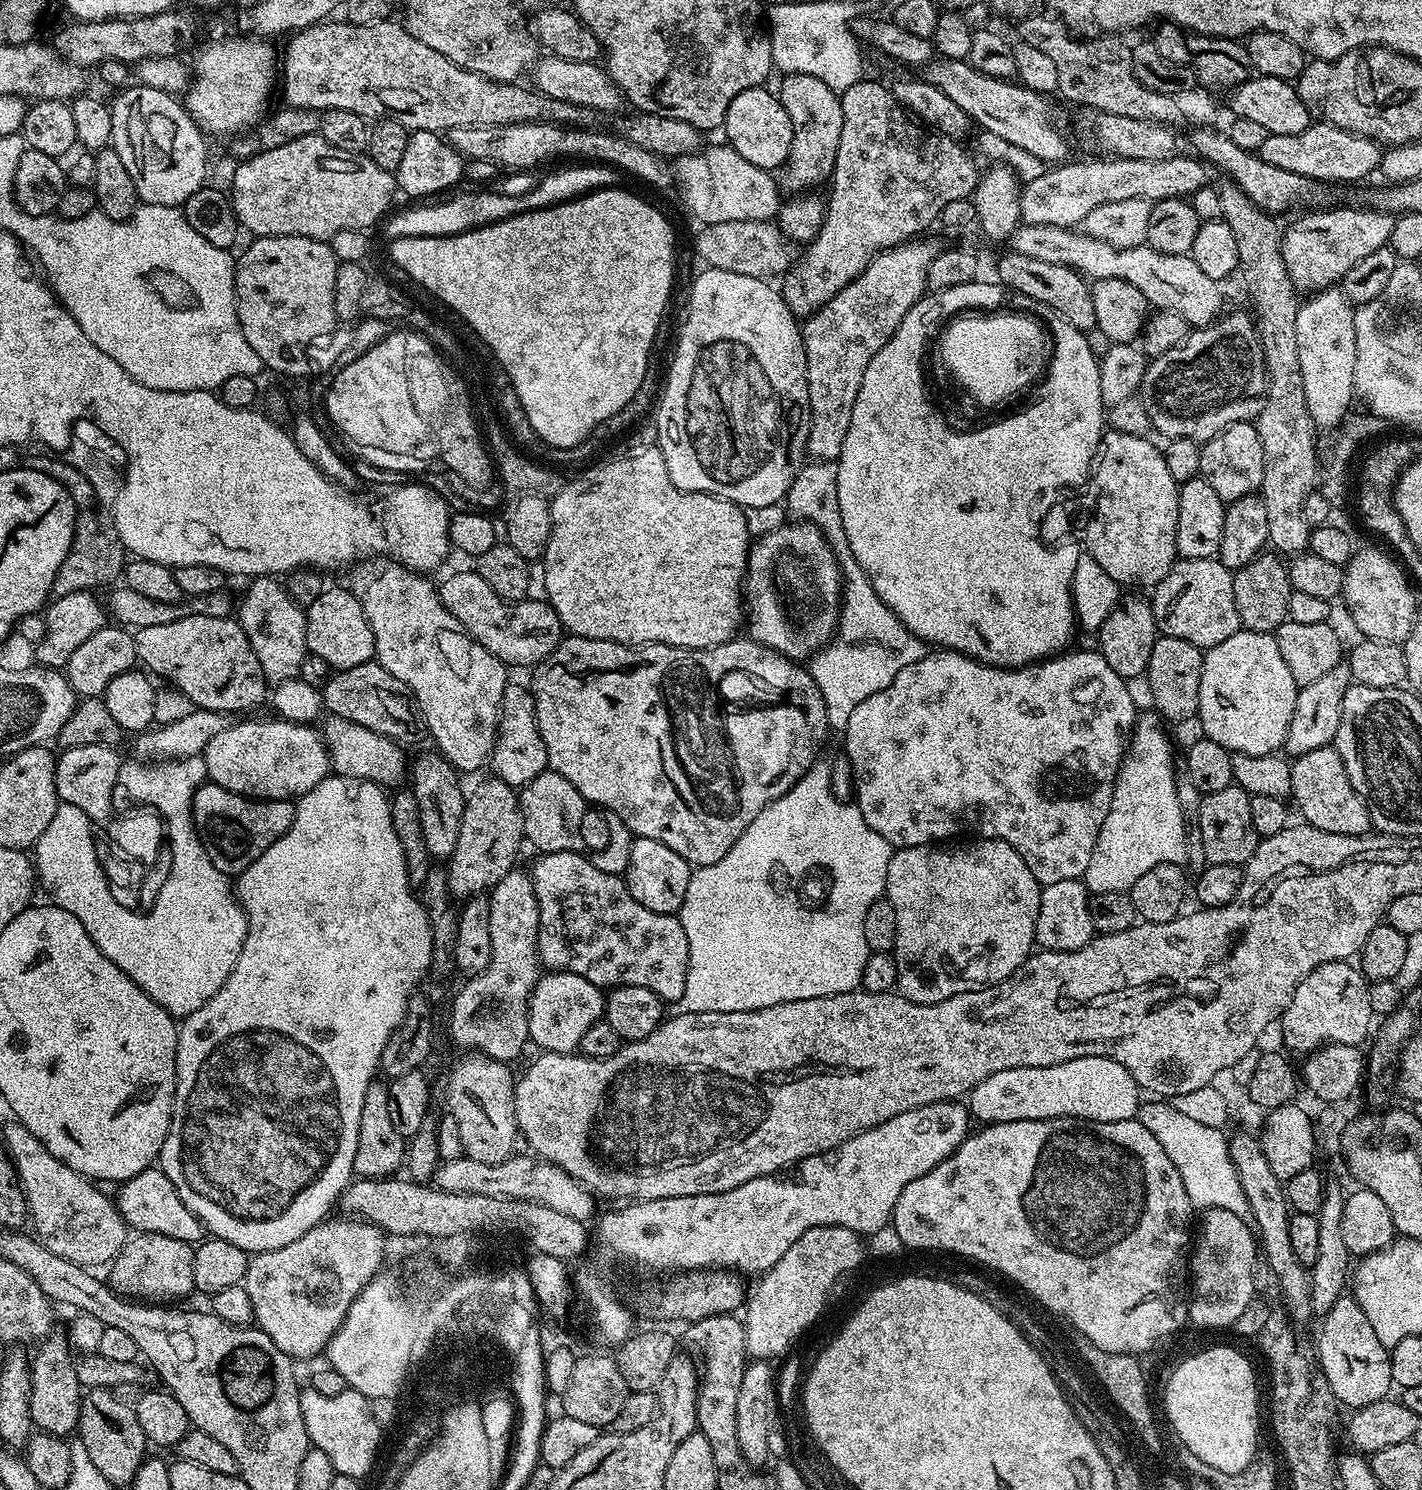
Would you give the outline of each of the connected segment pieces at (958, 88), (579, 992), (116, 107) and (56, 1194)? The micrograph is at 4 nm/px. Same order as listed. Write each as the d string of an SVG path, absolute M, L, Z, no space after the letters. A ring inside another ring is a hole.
M934 58L923 66L922 79L942 90L950 102L955 102L968 115L973 125L978 124L981 129L998 134L1006 142L1029 151L1045 165L1056 166L1069 159L1068 140L1056 125L1056 112L1045 93L1035 92L1012 80L990 78L990 74L982 74L982 70L967 60Z
M548 972L537 980L528 997L528 1034L544 1052L572 1054L579 1049L588 1027L582 1018L582 1006L594 993L592 983L578 974Z
M128 86L119 93L116 101L111 101L112 110L112 143L118 156L122 158L127 173L134 182L134 190L139 199L146 204L182 206L190 194L199 188L205 187L208 176L208 144L205 133L200 131L195 122L190 118L188 109L177 97L166 94L162 90L154 90L143 86Z
M11 1122L4 1128L6 1151L14 1161L14 1167L24 1190L28 1204L30 1224L36 1227L35 1235L41 1244L48 1247L58 1258L74 1262L89 1270L96 1270L99 1264L111 1265L116 1255L123 1250L130 1239L128 1223L116 1208L113 1197L99 1192L97 1185L87 1176L70 1170L63 1164L26 1126Z

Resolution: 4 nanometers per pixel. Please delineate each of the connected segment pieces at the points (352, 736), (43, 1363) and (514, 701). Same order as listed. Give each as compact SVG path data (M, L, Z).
M329 715L327 719L322 727L322 735L328 747L328 763L335 775L368 780L381 786L396 784L403 776L405 779L406 760L404 764L404 752L400 749L403 747L397 741L374 730L366 730L366 726L358 726L346 718Z
M53 1330L39 1341L36 1357L30 1360L32 1389L30 1390L30 1418L33 1425L50 1436L68 1438L77 1431L79 1422L82 1389L74 1363L74 1352L67 1335Z
M510 682L502 694L500 721L496 731L496 741L490 757L491 775L500 779L509 787L519 790L529 784L538 774L549 771L546 758L546 742L538 730L538 718L531 691L516 682Z

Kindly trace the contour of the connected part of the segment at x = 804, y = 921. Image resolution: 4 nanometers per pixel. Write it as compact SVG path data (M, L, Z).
M817 762L782 798L770 802L750 826L730 846L726 858L718 858L710 866L702 866L693 871L690 886L686 886L686 898L678 913L682 922L682 930L686 930L688 943L688 973L682 998L678 1002L682 1012L753 1012L770 1006L778 1006L786 1002L798 1002L806 998L826 998L834 994L846 994L860 988L862 970L866 970L869 958L866 946L866 934L862 931L862 922L866 922L866 910L884 896L886 886L886 866L890 866L890 858L894 851L892 845L878 834L878 830L870 830L866 826L866 818L862 818L859 808L847 799L840 799L831 790L831 763Z

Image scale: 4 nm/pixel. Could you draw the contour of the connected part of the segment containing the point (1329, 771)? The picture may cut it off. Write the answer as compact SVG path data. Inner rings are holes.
M1334 746L1310 750L1310 754L1302 754L1291 761L1292 783L1291 799L1300 807L1303 823L1312 828L1326 830L1330 834L1343 836L1366 836L1372 828L1372 819L1368 813L1366 802L1350 786L1350 777L1346 774L1346 766L1342 766L1342 758Z

